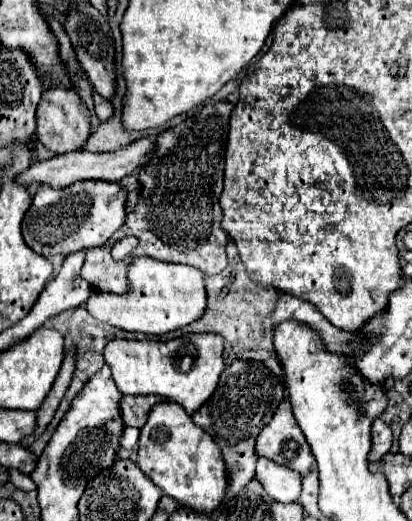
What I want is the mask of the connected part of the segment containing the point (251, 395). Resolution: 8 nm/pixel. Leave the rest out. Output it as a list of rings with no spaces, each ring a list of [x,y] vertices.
[[[234,359],[220,375],[220,383],[212,397],[192,413],[192,419],[198,427],[212,435],[212,439],[220,445],[222,457],[230,471],[232,495],[236,495],[244,485],[254,479],[256,469],[256,437],[270,423],[274,411],[280,401],[286,397],[284,385],[278,375],[274,375],[262,361],[250,359]]]

